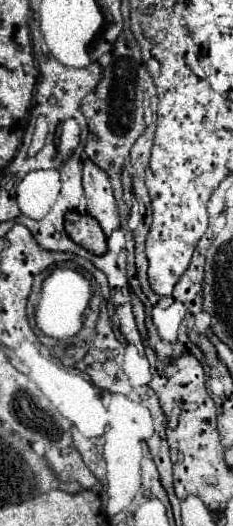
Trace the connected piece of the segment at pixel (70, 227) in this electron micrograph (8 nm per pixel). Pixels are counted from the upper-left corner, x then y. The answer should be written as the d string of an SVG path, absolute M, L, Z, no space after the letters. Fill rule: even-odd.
M69 211L65 215L65 231L77 245L85 247L95 255L101 255L107 251L107 237L101 231L97 219L93 219L91 215Z

